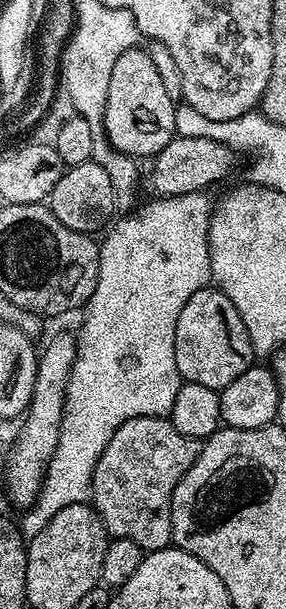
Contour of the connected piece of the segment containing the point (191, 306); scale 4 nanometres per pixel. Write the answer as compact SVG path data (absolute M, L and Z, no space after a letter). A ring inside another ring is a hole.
M204 288L193 292L177 316L177 336L175 337L177 372L183 382L205 384L205 388L221 391L241 372L256 365L257 355L245 332L241 312L233 308L233 300L218 288Z

